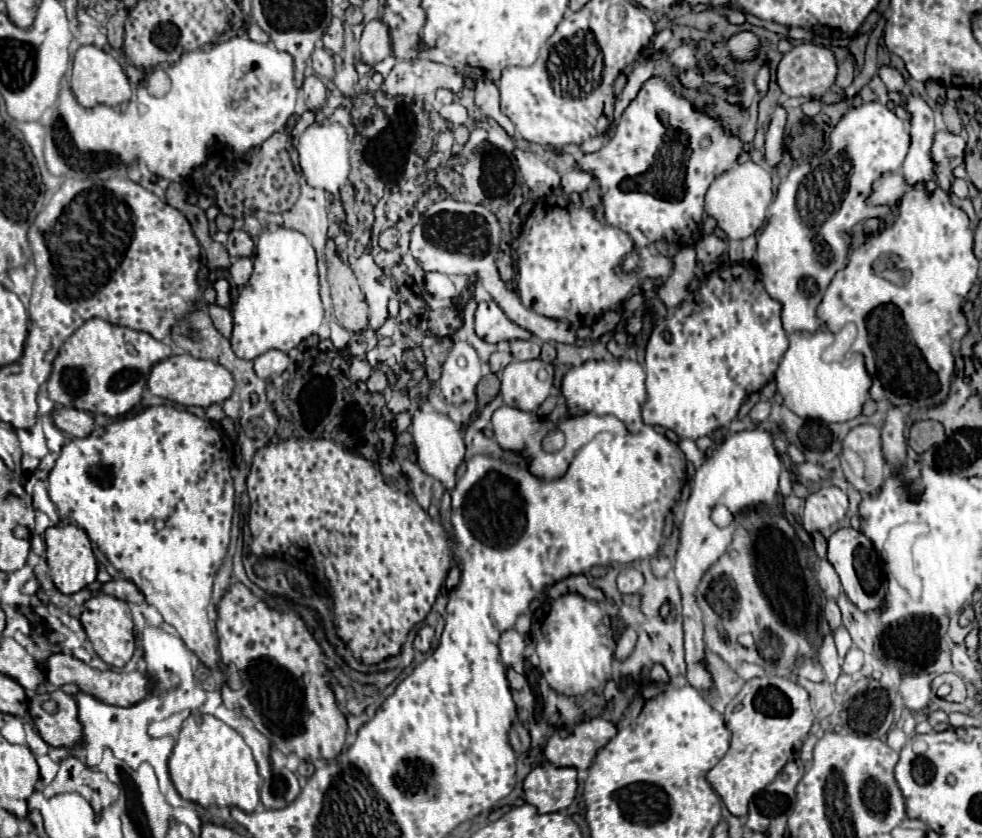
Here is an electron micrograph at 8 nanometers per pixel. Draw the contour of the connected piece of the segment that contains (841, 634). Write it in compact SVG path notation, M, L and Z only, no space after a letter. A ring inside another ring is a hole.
M840 626L836 632L834 632L834 638L836 638L836 648L838 648L838 656L844 658L848 648L852 646L852 640L850 640L850 634L846 632L844 626Z

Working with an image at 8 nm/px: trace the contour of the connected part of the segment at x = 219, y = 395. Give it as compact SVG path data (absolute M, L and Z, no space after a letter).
M172 354L160 362L156 362L150 370L146 388L154 396L162 396L166 400L172 400L182 406L202 406L208 408L210 404L222 404L226 398L230 398L234 390L234 378L222 364L212 360L200 360L190 354Z

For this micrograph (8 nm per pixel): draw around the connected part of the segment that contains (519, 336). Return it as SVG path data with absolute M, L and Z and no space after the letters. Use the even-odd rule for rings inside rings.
M494 300L478 304L478 308L476 308L476 328L474 330L482 340L486 340L490 344L510 342L510 340L530 340L532 338L532 332L514 324L498 308L498 304Z

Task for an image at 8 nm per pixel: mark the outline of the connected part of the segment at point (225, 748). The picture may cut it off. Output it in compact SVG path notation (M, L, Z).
M192 712L184 720L182 732L170 756L170 776L182 798L198 802L204 808L216 804L254 812L260 802L260 774L250 746L236 730L210 714Z

